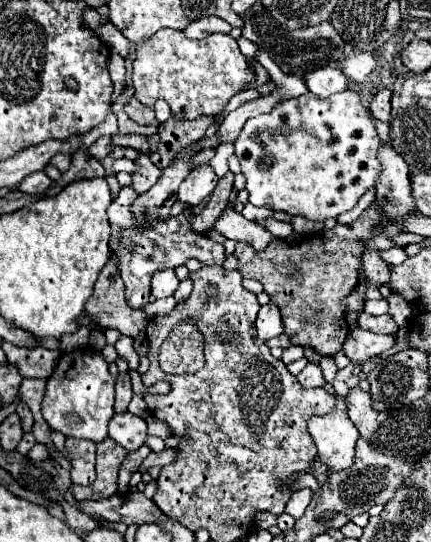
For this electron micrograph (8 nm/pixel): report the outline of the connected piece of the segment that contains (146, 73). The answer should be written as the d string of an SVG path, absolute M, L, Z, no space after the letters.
M159 29L147 43L137 47L137 57L133 61L133 87L137 101L145 107L153 107L157 99L165 99L171 109L171 115L179 119L199 119L203 115L207 117L219 115L229 103L229 99L235 93L247 89L247 85L251 85L253 81L255 81L255 71L239 51L237 41L223 33L215 33L199 41L185 37L183 31Z

